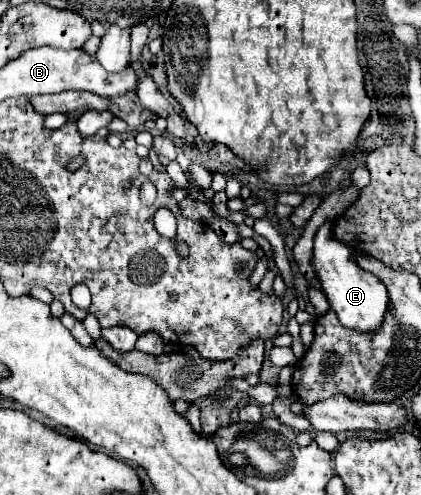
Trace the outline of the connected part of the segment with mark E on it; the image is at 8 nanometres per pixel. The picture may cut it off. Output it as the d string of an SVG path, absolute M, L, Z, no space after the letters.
M326 221L316 233L314 261L312 261L314 269L318 271L318 281L322 285L322 291L326 293L332 311L338 315L344 327L354 329L358 333L376 333L382 327L390 297L384 283L376 275L360 269L356 263L350 261L350 253L352 253L350 249L338 245L338 241L330 237L330 221Z

